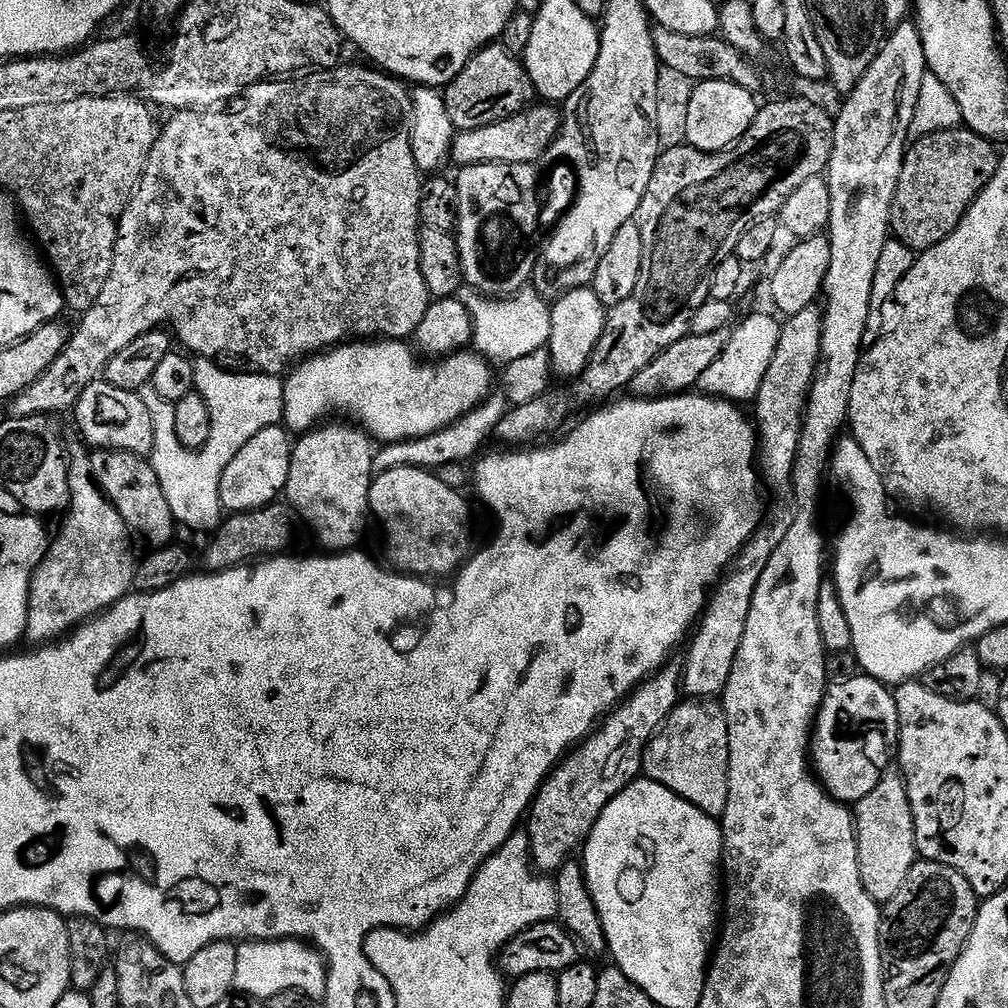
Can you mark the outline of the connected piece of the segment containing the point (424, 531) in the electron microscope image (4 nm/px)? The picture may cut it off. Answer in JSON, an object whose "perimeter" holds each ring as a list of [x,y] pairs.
{"perimeter":[[[396,468],[388,470],[386,473],[377,475],[372,482],[372,496],[378,498],[380,496],[380,513],[375,513],[374,524],[380,527],[380,548],[384,551],[383,563],[389,569],[395,570],[401,574],[409,576],[419,576],[421,578],[440,578],[436,576],[444,576],[455,573],[457,568],[462,564],[465,558],[469,555],[470,547],[468,543],[472,540],[472,512],[468,509],[468,504],[464,501],[464,492],[455,488],[447,488],[431,471],[422,468]]]}

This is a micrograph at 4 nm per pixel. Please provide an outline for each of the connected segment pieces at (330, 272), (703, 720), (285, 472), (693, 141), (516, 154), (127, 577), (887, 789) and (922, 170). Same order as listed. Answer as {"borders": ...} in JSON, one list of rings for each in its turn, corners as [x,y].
{"borders":[[[[325,68],[312,70],[299,78],[273,78],[253,84],[247,93],[248,101],[237,112],[228,110],[201,110],[177,112],[169,115],[168,125],[159,129],[154,150],[146,162],[144,177],[136,187],[131,204],[120,215],[116,231],[114,262],[110,266],[110,278],[98,294],[98,302],[79,317],[80,325],[69,335],[68,344],[52,365],[26,390],[10,401],[11,415],[15,419],[42,416],[53,418],[59,412],[71,413],[86,386],[97,383],[103,377],[106,366],[118,350],[130,346],[134,338],[170,325],[175,339],[189,348],[196,358],[221,358],[237,356],[245,360],[249,369],[266,376],[283,377],[301,358],[319,354],[337,344],[355,341],[357,338],[383,338],[403,340],[415,337],[422,318],[430,303],[426,280],[422,278],[420,262],[420,186],[422,173],[414,162],[414,150],[410,142],[412,129],[412,97],[409,89],[399,79],[383,70],[368,68]]],[[[685,699],[676,705],[668,721],[649,742],[644,752],[643,775],[666,786],[676,796],[686,798],[707,816],[723,817],[726,810],[724,784],[730,766],[730,730],[723,703]]],[[[283,425],[267,427],[246,442],[234,456],[219,482],[221,507],[228,512],[238,513],[267,507],[284,491],[289,478],[290,458],[292,457],[292,438]]],[[[701,80],[695,85],[687,115],[687,143],[703,152],[723,152],[741,140],[754,122],[758,111],[757,97],[734,82]]],[[[529,106],[516,116],[502,118],[490,126],[475,128],[469,132],[457,131],[452,143],[451,163],[460,168],[469,168],[479,164],[498,162],[499,164],[530,164],[535,165],[543,161],[548,147],[556,140],[560,133],[561,113],[555,107]]],[[[75,439],[66,444],[72,502],[63,517],[60,533],[57,536],[55,533],[48,553],[32,576],[28,625],[24,631],[27,643],[32,646],[44,646],[63,637],[133,591],[133,541],[128,527],[92,477],[92,457],[83,439]]],[[[889,770],[884,773],[878,786],[874,786],[866,798],[855,804],[854,819],[862,886],[866,886],[866,894],[870,894],[870,898],[883,906],[890,902],[890,898],[894,898],[894,894],[898,894],[898,890],[902,890],[906,874],[910,874],[918,859],[914,814],[904,778],[899,771]]],[[[967,126],[919,137],[904,153],[902,174],[898,178],[898,190],[892,203],[891,235],[910,246],[910,250],[917,254],[930,250],[938,246],[938,242],[950,238],[950,234],[954,234],[954,230],[962,222],[978,194],[982,194],[990,178],[994,178],[1001,158],[1001,153],[996,152],[996,148],[997,145],[993,141],[971,132]]]]}

